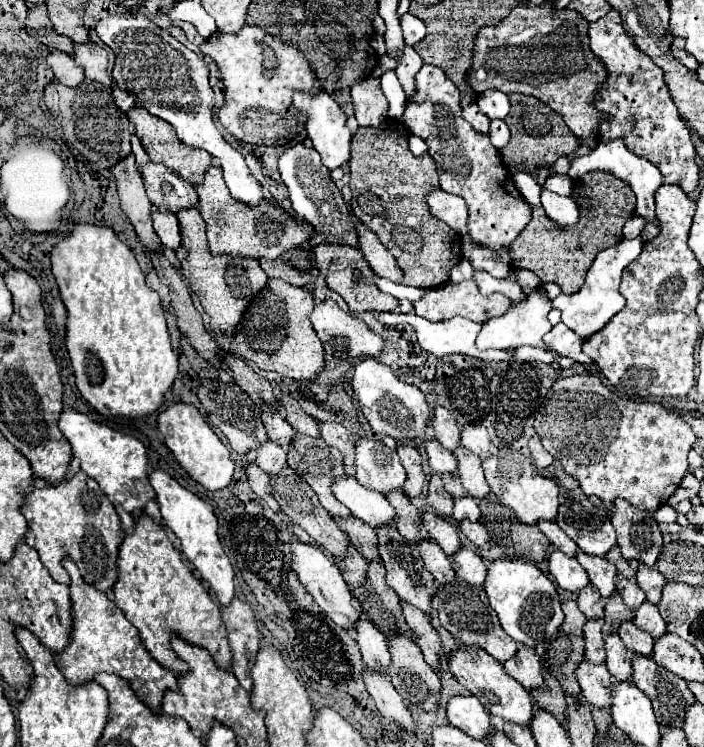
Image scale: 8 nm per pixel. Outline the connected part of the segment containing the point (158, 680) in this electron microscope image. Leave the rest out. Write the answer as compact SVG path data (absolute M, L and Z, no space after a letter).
M65 558L63 566L67 574L71 576L71 602L73 602L73 632L71 632L71 642L63 654L55 656L59 662L59 668L63 676L67 678L69 684L81 686L85 682L91 682L99 672L115 674L123 680L129 682L133 692L147 702L147 706L155 712L161 710L161 700L167 690L179 690L177 678L173 672L161 668L145 650L141 644L137 630L133 624L123 616L123 612L115 606L115 602L95 590L93 586L87 586L77 570L77 566Z

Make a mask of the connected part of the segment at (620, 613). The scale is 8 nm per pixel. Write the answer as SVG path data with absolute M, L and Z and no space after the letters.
M615 592L611 598L605 600L605 632L617 632L623 620L631 620L633 612L623 604L623 598Z

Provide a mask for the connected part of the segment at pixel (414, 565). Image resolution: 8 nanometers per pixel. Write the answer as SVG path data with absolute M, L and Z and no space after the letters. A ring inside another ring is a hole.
M385 524L377 528L377 540L379 540L379 558L387 570L387 584L397 592L397 596L409 604L413 604L415 608L423 610L425 614L429 614L431 610L431 596L435 594L435 584L433 584L433 576L431 572L427 572L423 568L423 562L419 562L419 548L415 542L405 540L395 526Z

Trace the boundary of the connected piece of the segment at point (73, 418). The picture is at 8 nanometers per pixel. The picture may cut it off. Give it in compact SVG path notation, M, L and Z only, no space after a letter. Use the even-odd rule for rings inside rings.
M71 408L61 412L59 430L69 440L73 456L81 462L81 470L93 480L97 480L99 488L115 508L123 506L123 510L129 514L141 514L147 502L155 500L155 490L149 484L147 450L137 438L111 430L103 424L97 424L89 420L85 414L75 412Z

